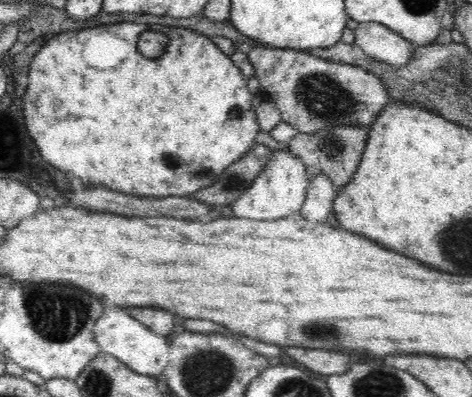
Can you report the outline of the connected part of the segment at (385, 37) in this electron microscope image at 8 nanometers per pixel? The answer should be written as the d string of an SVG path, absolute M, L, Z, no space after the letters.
M374 21L359 23L355 34L355 44L378 61L405 66L413 56L415 45L385 25Z

